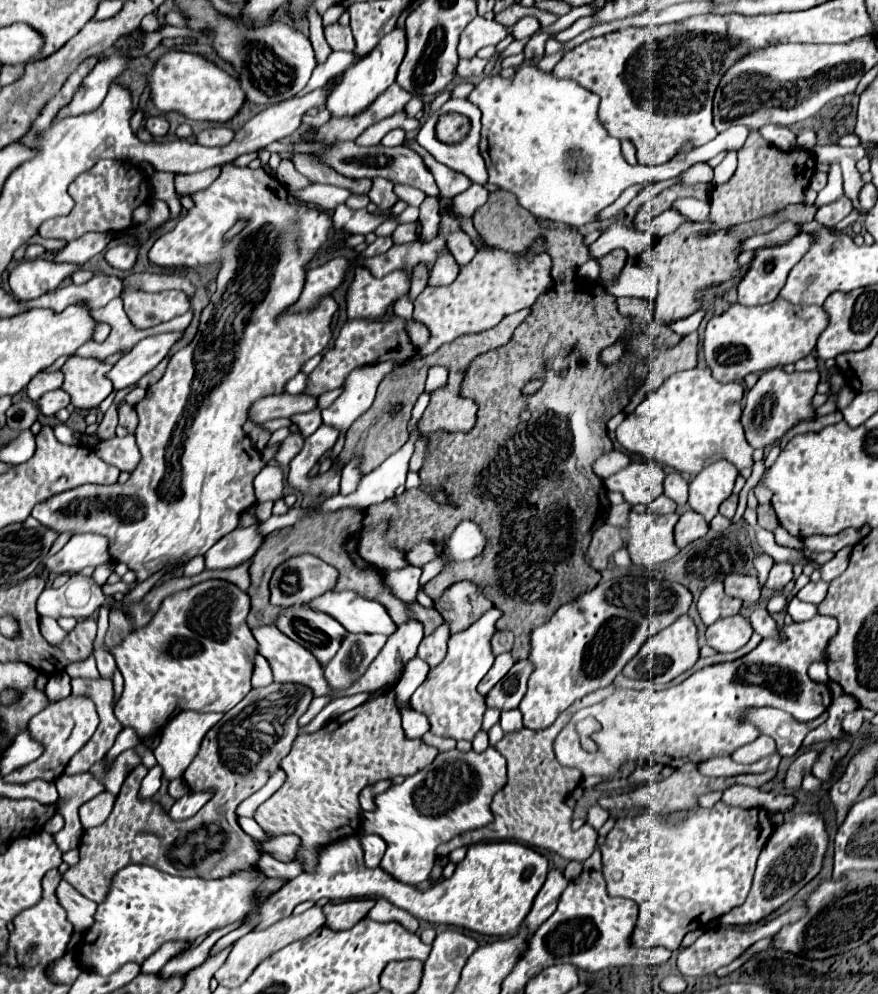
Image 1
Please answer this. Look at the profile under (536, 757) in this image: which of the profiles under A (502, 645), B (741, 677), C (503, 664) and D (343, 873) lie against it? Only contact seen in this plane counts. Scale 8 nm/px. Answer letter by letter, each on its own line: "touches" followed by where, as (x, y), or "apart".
A: apart
B: touches (564, 727)
C: apart
D: touches (510, 840)

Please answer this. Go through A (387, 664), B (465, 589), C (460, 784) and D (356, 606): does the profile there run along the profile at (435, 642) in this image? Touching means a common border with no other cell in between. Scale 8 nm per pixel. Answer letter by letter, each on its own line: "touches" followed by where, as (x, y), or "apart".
A: touches (418, 645)
B: touches (448, 627)
C: apart
D: apart

